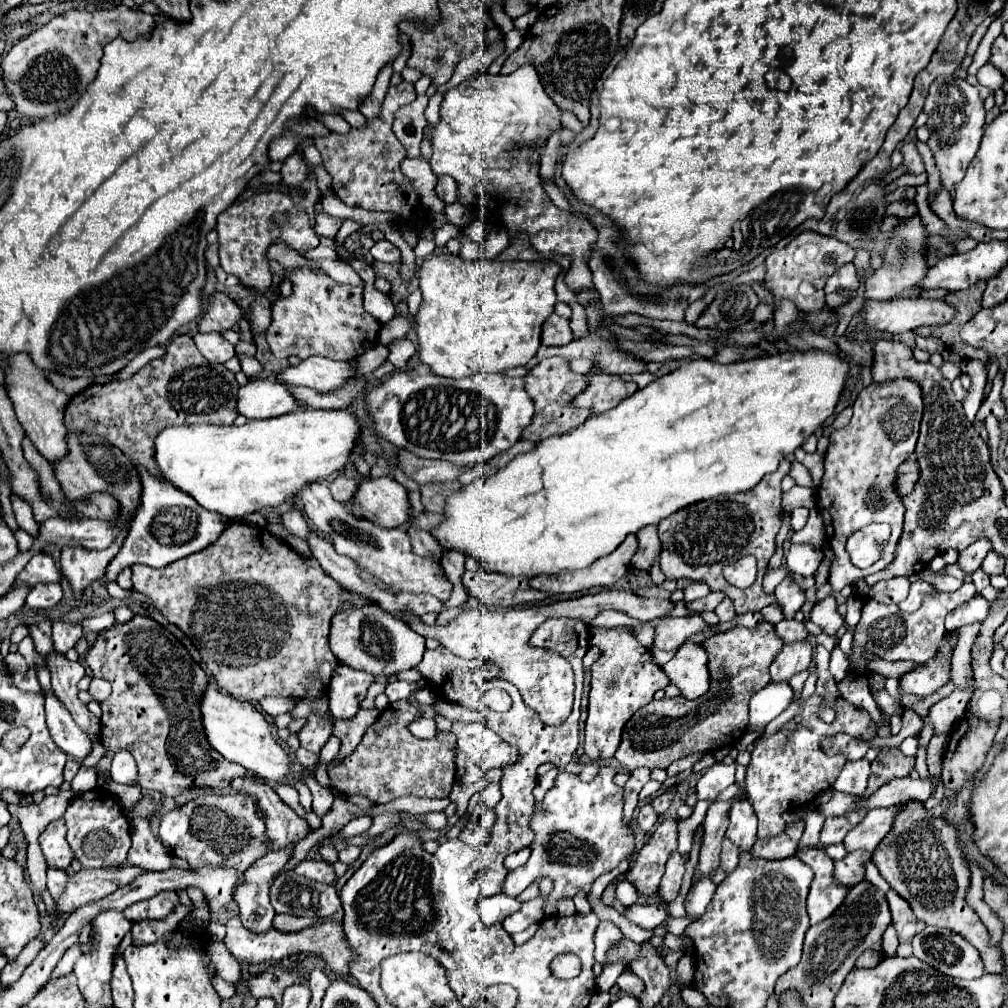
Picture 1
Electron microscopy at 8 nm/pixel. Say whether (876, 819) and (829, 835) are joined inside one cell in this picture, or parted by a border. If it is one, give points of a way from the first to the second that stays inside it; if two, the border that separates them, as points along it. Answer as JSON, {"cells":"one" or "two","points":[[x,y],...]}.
{"cells":"two","points":[[843,843],[846,834],[852,828],[854,828],[854,826],[857,826],[866,817],[866,814],[869,811]]}

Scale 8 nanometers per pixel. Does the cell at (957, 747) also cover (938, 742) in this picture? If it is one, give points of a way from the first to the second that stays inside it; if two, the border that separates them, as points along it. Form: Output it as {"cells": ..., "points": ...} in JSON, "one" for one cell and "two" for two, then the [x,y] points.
{"cells":"two","points":[[941,781],[941,767],[943,764],[943,757],[945,756],[945,751],[947,750],[949,737]]}

